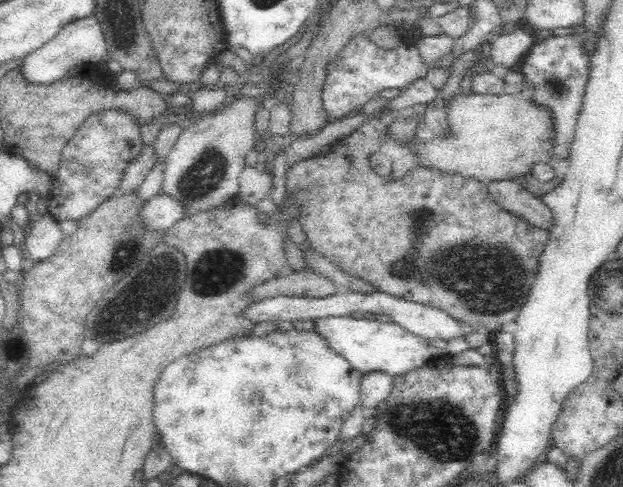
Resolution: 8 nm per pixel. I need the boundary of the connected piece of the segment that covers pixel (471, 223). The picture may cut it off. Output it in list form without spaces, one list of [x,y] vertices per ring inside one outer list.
[[[393,114],[385,118],[373,118],[348,136],[343,137],[340,142],[330,145],[323,152],[323,155],[319,154],[319,157],[308,158],[308,160],[304,160],[304,162],[294,166],[290,172],[285,172],[287,189],[294,185],[304,185],[304,187],[308,187],[312,191],[312,198],[306,202],[304,214],[300,216],[300,224],[308,233],[308,239],[310,239],[313,250],[338,270],[364,279],[366,282],[380,287],[382,292],[397,298],[415,300],[415,302],[442,308],[471,327],[483,325],[488,330],[497,332],[506,324],[515,322],[522,306],[526,303],[532,283],[535,280],[540,253],[549,235],[549,229],[534,225],[526,217],[522,217],[520,214],[500,206],[487,191],[485,181],[480,181],[474,175],[466,175],[466,173],[460,173],[460,171],[446,171],[440,165],[422,163],[417,167],[411,168],[405,175],[397,179],[381,177],[370,166],[370,158],[372,158],[372,154],[379,151],[381,132],[385,122],[391,115]]]

